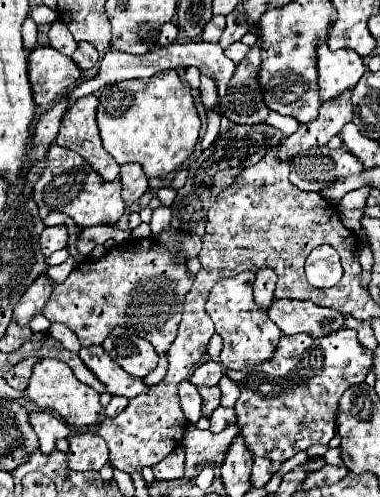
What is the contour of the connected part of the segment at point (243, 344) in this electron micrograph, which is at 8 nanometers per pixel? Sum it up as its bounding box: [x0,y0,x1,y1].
[205,271,281,369]

